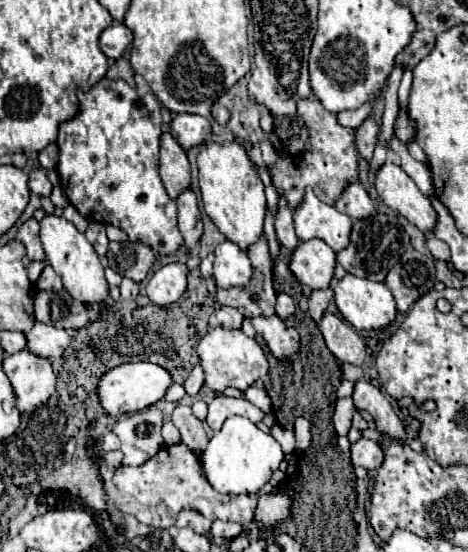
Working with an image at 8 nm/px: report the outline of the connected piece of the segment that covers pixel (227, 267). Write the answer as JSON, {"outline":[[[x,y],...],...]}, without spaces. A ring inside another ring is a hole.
{"outline":[[[224,241],[214,251],[214,279],[220,289],[242,287],[252,277],[250,259],[232,241]]]}

